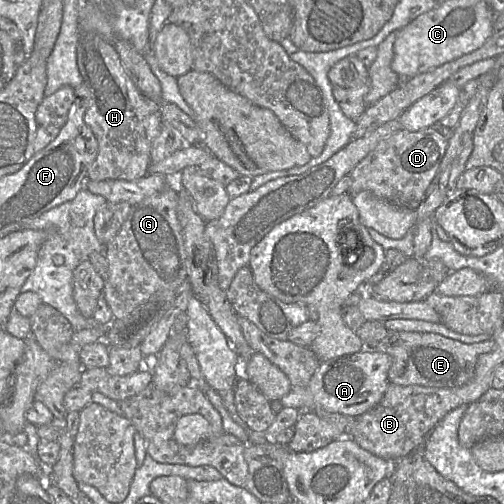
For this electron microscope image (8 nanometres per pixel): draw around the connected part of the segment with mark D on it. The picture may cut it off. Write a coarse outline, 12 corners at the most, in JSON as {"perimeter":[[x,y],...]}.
{"perimeter":[[435,127],[401,128],[348,174],[368,191],[416,210],[448,140]]}

